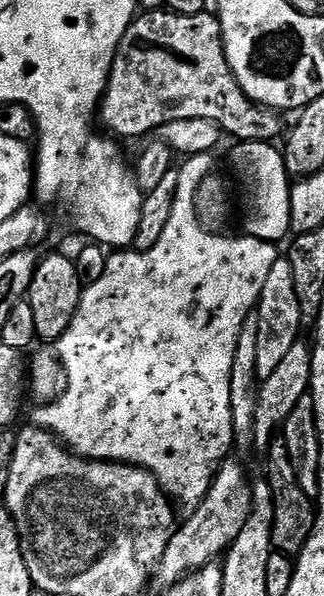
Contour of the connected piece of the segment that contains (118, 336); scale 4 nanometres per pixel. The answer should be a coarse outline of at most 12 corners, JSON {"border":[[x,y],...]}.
{"border":[[196,216],[114,252],[33,425],[193,512],[236,446],[232,360],[278,262]]}

